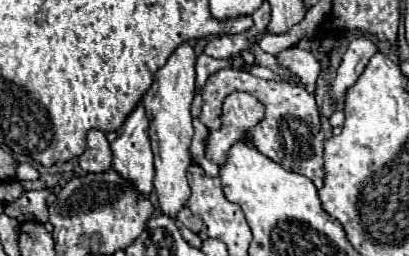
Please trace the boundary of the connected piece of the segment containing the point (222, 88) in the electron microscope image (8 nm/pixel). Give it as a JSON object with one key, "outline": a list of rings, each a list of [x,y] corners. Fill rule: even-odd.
{"outline":[[[219,70],[209,76],[205,88],[203,88],[203,112],[199,120],[209,128],[217,130],[221,128],[221,116],[223,116],[223,100],[231,92],[249,92],[255,96],[263,108],[265,116],[249,134],[249,142],[253,146],[269,156],[271,160],[279,162],[285,170],[303,174],[313,180],[317,188],[323,186],[323,132],[321,132],[321,122],[319,122],[319,112],[317,112],[317,102],[315,102],[315,92],[307,92],[303,84],[299,82],[287,82],[287,80],[261,80],[249,72],[241,70]]]}

